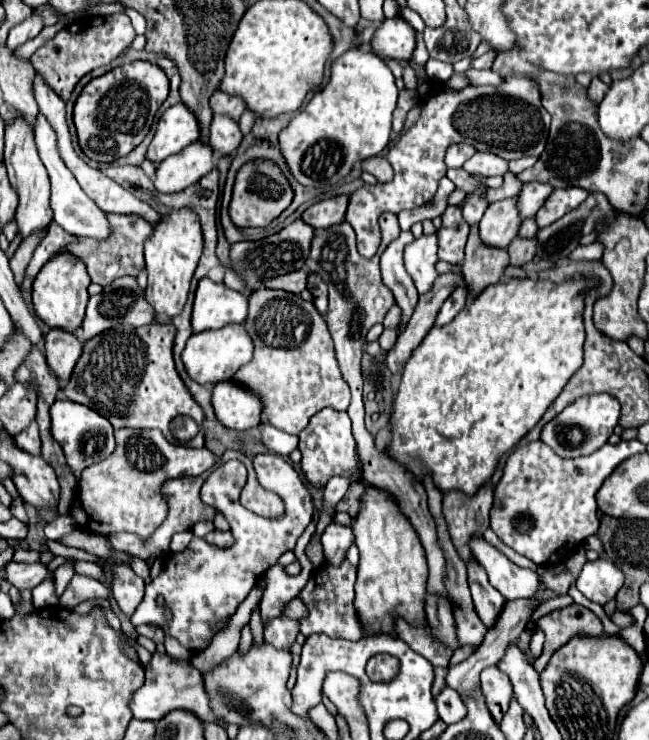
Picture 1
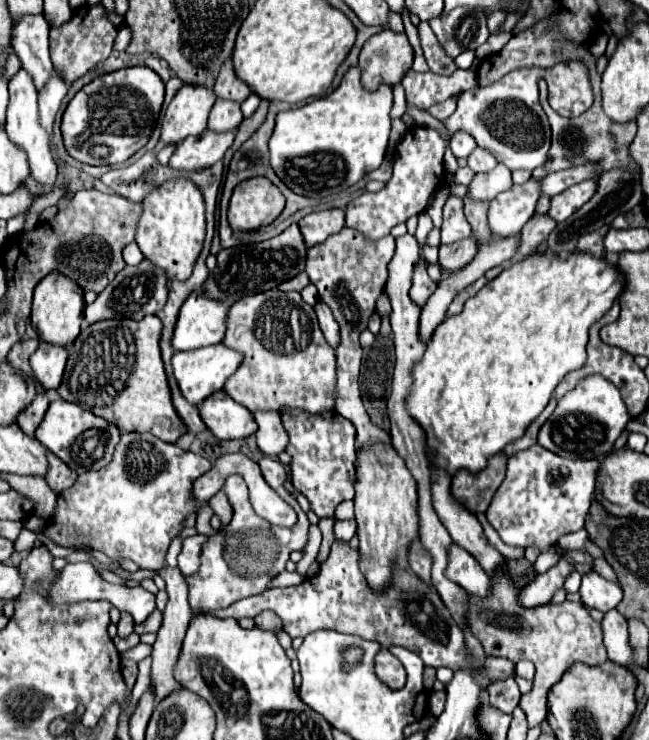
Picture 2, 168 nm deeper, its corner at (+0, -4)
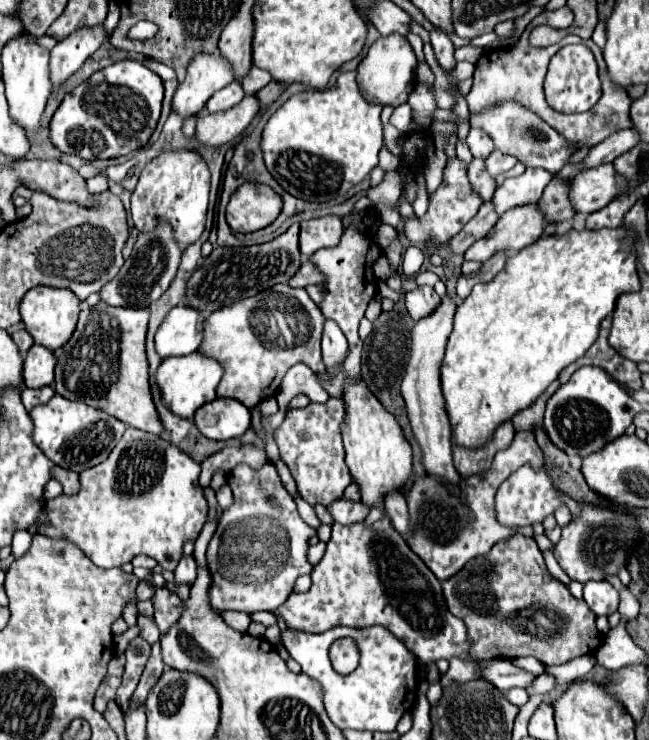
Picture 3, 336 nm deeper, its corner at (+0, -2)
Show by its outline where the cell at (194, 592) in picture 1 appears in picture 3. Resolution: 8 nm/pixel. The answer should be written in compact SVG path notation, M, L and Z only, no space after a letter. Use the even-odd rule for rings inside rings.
M267 462L259 470L253 470L251 466L247 468L247 464L235 466L229 476L229 486L233 490L233 504L227 510L223 510L217 532L213 534L207 548L207 564L213 578L209 590L211 604L215 604L215 610L219 612L221 610L239 610L245 614L258 611L273 612L287 600L295 580L313 570L313 566L307 560L309 550L307 540L315 536L315 528L307 526L301 520L291 494L281 484L281 478L271 462Z

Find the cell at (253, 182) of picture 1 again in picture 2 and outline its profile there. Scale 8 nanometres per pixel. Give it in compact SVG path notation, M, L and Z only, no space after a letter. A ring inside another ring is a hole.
M265 176L243 180L229 202L229 226L233 230L259 230L269 226L285 208L285 196Z

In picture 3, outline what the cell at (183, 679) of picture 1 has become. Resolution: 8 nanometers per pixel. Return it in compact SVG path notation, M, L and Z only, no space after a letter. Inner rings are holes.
M183 556L177 570L175 570L175 582L193 582L197 578L197 562L193 556Z

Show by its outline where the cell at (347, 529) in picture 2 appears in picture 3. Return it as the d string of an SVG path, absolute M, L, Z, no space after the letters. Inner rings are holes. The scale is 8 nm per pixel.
M339 498L333 504L327 506L331 518L339 524L353 524L353 522L363 522L365 516L369 514L369 506L363 502L351 502L347 498Z

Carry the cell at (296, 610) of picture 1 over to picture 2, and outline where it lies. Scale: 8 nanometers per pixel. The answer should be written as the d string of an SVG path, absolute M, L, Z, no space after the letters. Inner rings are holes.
M265 610L265 612L257 614L257 616L255 616L255 624L257 624L259 628L263 628L263 630L275 630L275 632L283 630L281 618L279 618L275 612L271 612L271 610Z

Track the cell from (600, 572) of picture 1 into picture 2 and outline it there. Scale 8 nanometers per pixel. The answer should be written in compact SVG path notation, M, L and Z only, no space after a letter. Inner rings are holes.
M597 572L583 574L583 582L581 582L579 594L581 594L581 602L585 606L601 610L601 612L613 610L623 598L621 586L617 582L605 580Z

